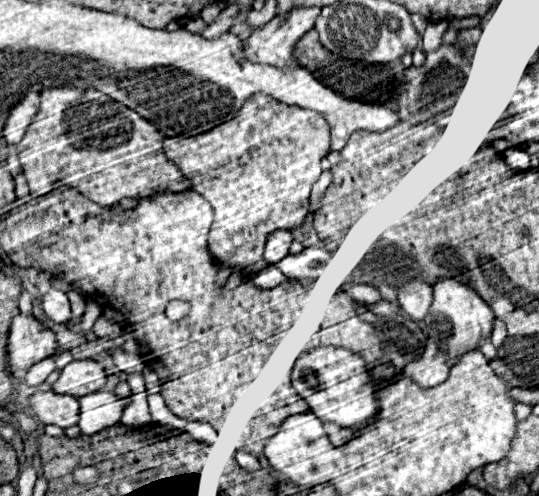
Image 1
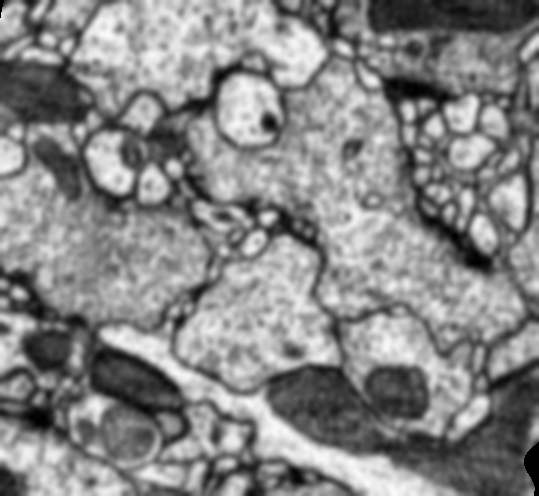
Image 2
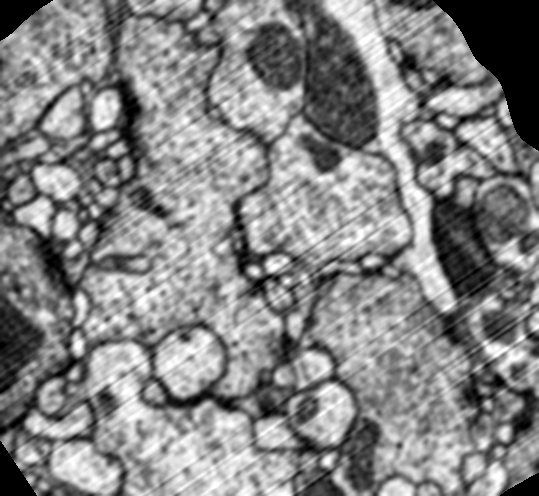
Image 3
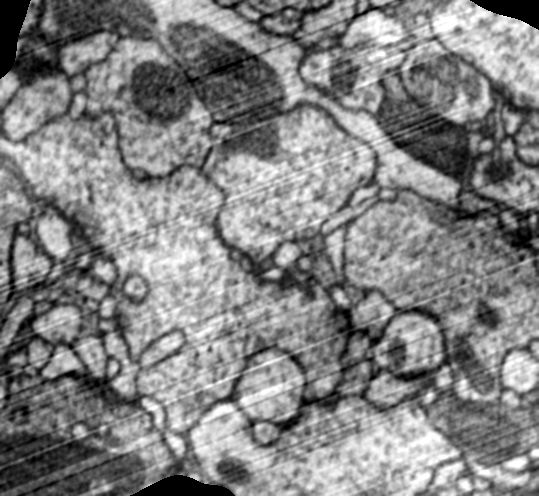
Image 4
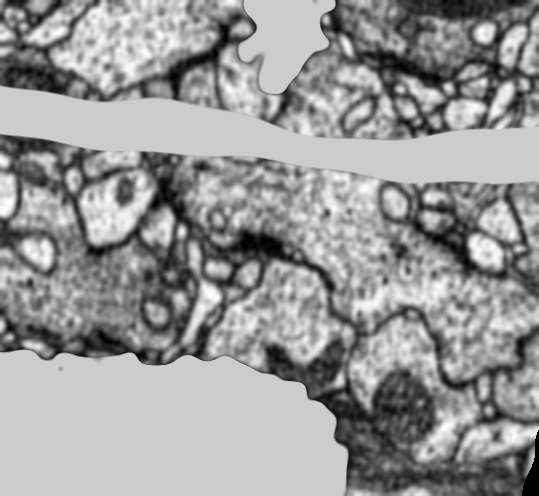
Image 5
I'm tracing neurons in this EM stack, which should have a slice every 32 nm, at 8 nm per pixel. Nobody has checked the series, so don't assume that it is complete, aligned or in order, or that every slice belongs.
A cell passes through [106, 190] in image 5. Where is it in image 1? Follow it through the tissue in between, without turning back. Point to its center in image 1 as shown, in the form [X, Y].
[460, 321]

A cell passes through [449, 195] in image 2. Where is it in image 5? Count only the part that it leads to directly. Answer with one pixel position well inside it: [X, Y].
[436, 197]

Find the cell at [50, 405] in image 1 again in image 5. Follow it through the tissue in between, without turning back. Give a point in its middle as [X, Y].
[475, 88]

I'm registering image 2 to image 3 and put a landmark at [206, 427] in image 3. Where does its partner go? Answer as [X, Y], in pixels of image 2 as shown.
[192, 75]

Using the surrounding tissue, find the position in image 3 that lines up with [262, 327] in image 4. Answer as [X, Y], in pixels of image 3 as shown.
[216, 306]

